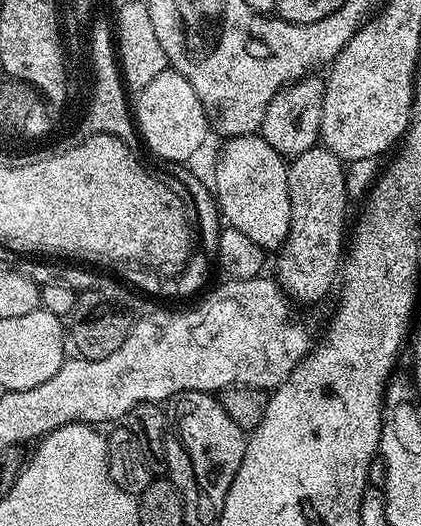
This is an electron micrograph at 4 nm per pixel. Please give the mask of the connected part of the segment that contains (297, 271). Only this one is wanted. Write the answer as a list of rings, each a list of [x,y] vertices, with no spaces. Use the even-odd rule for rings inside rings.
[[[318,145],[299,153],[288,164],[287,189],[291,197],[291,229],[285,238],[277,259],[275,282],[294,304],[317,303],[329,295],[329,290],[336,288],[343,266],[343,252],[347,247],[345,235],[345,210],[349,207],[351,196],[346,189],[345,167],[342,160],[335,157],[323,145]]]

